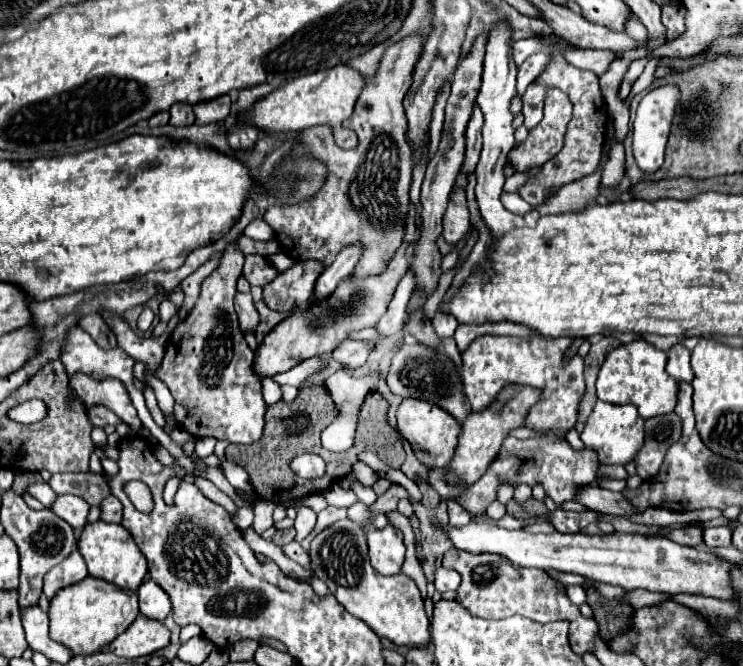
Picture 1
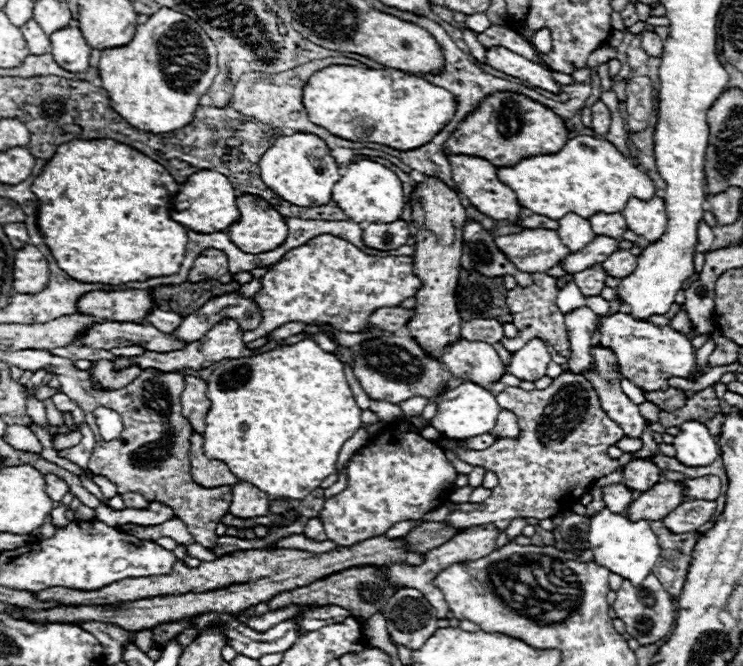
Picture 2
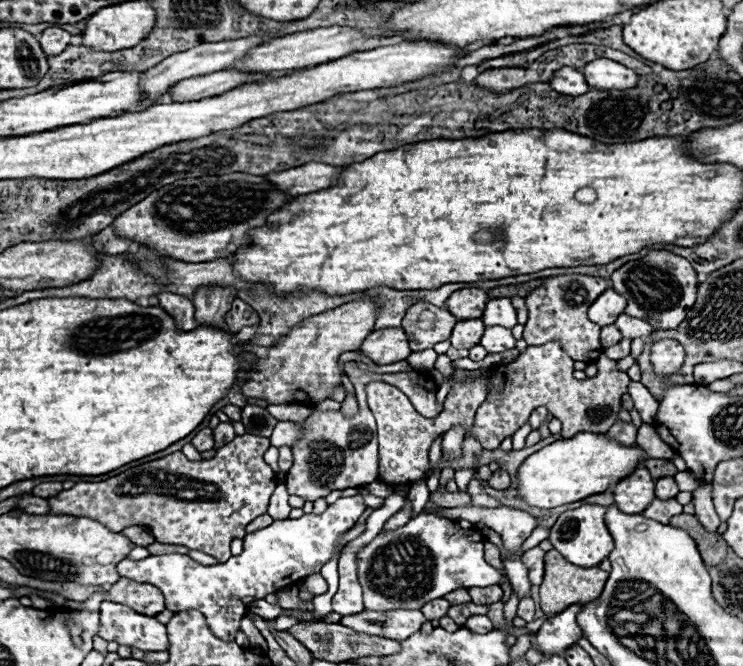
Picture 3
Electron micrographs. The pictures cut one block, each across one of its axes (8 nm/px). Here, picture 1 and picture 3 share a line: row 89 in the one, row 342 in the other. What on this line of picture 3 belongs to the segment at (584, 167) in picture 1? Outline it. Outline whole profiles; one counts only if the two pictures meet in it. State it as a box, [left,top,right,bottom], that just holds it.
[524,274,610,364]

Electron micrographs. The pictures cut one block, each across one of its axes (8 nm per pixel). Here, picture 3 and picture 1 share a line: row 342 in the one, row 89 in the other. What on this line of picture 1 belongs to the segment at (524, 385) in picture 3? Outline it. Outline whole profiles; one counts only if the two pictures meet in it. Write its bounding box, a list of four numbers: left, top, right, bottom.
[506,88,572,172]

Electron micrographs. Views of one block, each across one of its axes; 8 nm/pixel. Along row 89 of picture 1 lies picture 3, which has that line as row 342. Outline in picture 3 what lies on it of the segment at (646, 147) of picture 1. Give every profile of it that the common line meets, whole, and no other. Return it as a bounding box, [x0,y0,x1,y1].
[650,340,684,376]

